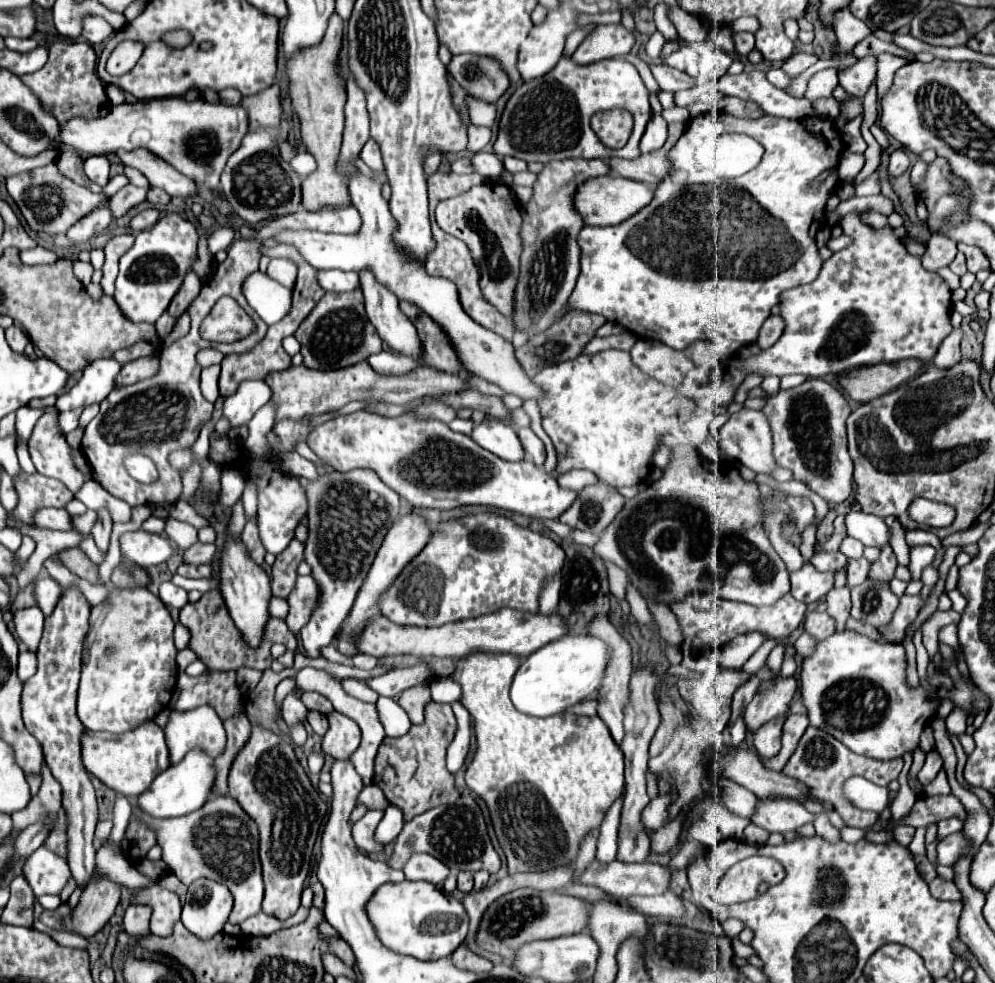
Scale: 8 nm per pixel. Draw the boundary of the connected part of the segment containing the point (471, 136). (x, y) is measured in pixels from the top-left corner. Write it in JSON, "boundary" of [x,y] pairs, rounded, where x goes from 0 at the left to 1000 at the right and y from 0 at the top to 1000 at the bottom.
{"boundary":[[[472,127],[470,129],[470,154],[472,156],[480,156],[488,150],[488,145],[492,143],[494,135],[490,129],[480,129],[480,127]]]}

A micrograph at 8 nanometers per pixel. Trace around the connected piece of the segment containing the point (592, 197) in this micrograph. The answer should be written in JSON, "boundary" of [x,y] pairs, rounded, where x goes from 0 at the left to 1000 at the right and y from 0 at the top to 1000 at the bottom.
{"boundary":[[[621,178],[611,180],[595,180],[595,184],[589,184],[579,192],[579,200],[575,202],[579,209],[579,215],[587,221],[589,229],[621,229],[627,223],[635,221],[639,215],[643,215],[647,209],[655,204],[657,188],[641,186],[635,182],[627,182]]]}

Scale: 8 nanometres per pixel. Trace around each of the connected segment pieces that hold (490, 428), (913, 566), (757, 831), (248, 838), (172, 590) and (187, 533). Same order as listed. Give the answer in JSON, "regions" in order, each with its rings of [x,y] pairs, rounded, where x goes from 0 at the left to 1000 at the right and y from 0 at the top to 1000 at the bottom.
{"regions":[[[[488,426],[482,432],[476,432],[476,438],[472,445],[482,455],[501,463],[503,467],[509,467],[509,469],[527,467],[527,455],[523,453],[519,438],[501,426]]],[[[919,554],[915,561],[917,561],[917,563],[915,563],[913,577],[916,581],[917,589],[921,591],[921,589],[925,589],[927,579],[939,571],[941,558],[939,558],[937,554]]],[[[750,841],[748,845],[748,856],[750,858],[756,858],[756,860],[768,860],[772,854],[772,845],[764,843],[764,841]]],[[[233,811],[211,813],[199,825],[177,833],[153,833],[141,827],[137,819],[135,827],[159,847],[163,874],[185,900],[191,900],[197,892],[209,892],[225,898],[233,906],[235,927],[231,929],[230,939],[241,941],[245,935],[261,927],[265,900],[259,874],[259,841]]],[[[167,591],[161,595],[161,609],[165,611],[167,617],[183,620],[189,613],[189,603],[185,599],[173,595],[173,591]]],[[[169,528],[167,530],[167,542],[169,546],[181,556],[181,558],[189,558],[191,554],[195,554],[199,548],[197,548],[197,538],[189,532],[183,532],[183,530],[177,530],[177,528]]]]}

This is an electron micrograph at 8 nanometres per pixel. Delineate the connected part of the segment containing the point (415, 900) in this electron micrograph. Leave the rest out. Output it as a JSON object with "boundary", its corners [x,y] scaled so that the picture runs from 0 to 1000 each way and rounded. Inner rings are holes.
{"boundary":[[[426,896],[386,898],[370,917],[370,935],[382,957],[402,972],[414,972],[422,978],[452,974],[470,949],[470,931],[462,917],[442,902]]]}

